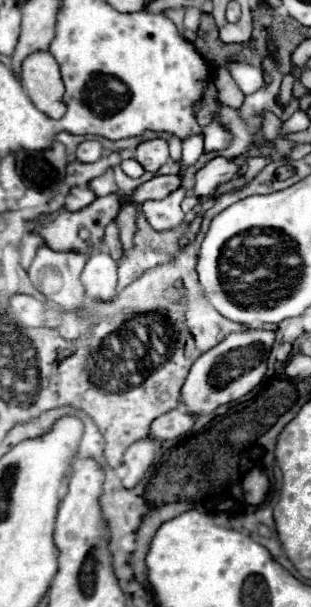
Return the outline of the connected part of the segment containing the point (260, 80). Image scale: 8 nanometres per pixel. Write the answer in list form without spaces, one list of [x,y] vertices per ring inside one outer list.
[[[228,62],[226,64],[230,74],[234,76],[236,84],[240,86],[240,90],[244,94],[254,94],[256,90],[260,90],[264,86],[264,76],[262,76],[262,68],[250,66],[250,64],[242,64],[242,62]]]

